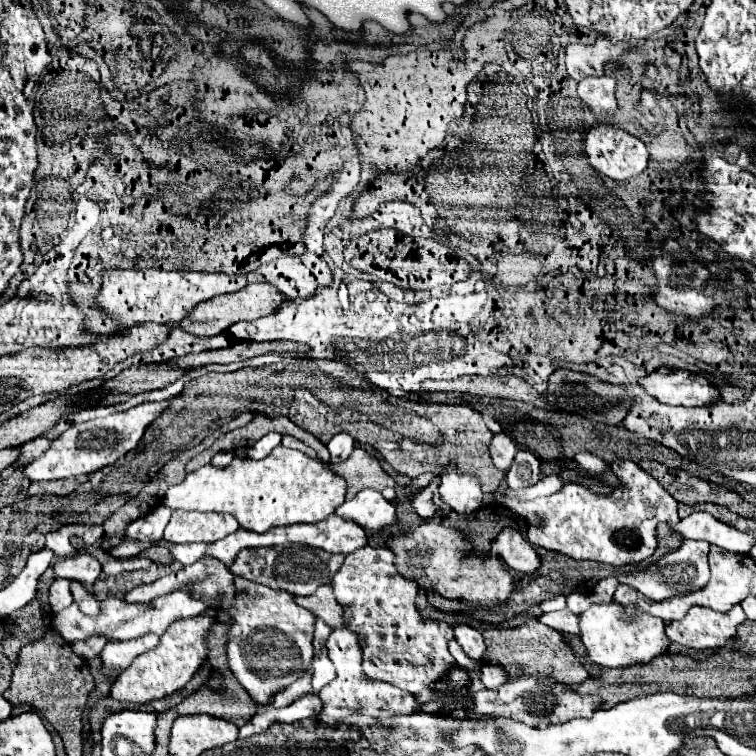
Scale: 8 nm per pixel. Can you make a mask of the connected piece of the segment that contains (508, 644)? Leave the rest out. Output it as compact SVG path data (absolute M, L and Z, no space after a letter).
M536 618L528 620L522 626L516 628L486 628L484 630L486 638L486 652L484 652L484 662L486 664L496 664L504 666L504 670L510 674L510 666L526 666L534 672L544 672L550 670L552 678L558 678L558 682L564 682L566 686L580 684L588 678L588 672L584 666L574 658L570 646L564 642L560 632L554 628L544 626Z

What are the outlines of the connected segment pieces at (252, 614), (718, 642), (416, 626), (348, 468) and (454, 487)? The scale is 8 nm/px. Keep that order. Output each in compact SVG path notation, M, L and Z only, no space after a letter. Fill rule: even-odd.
M208 554L206 558L200 558L198 562L184 566L178 572L172 572L150 584L136 586L134 590L126 592L122 600L130 604L150 604L150 600L156 596L186 586L194 590L196 598L220 600L220 604L212 610L216 614L220 612L228 616L228 666L256 704L268 704L276 692L296 682L296 678L312 664L312 632L316 618L306 608L298 606L290 592L272 590L268 586L238 578L226 566L222 566L222 562L210 558Z
M738 604L726 614L704 606L692 606L682 620L666 624L666 636L672 642L694 650L722 648L736 634L736 626L744 620L746 616Z
M360 548L346 556L342 568L332 580L336 600L344 606L344 628L358 634L358 642L364 652L364 672L368 678L392 682L402 690L410 690L412 694L438 694L438 684L446 680L446 676L458 668L454 658L448 651L448 643L454 638L453 629L446 622L438 622L432 618L424 618L414 604L416 596L416 580L398 574L394 566L394 554L386 548Z
M354 448L348 460L340 464L328 464L328 468L346 480L348 498L364 488L374 488L378 492L382 492L384 488L394 488L394 480L382 470L380 462L362 448Z
M448 472L442 474L440 478L440 496L442 500L458 514L470 514L478 510L484 504L494 502L494 498L486 492L480 490L480 484L476 478L468 474L458 474L458 472Z

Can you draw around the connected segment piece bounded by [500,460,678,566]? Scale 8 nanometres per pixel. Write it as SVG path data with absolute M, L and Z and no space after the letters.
M614 460L612 472L620 478L622 490L610 496L590 494L584 486L566 484L558 494L532 501L501 498L506 509L528 521L528 540L548 550L562 552L574 560L596 560L614 566L642 562L656 550L656 524L662 520L678 520L676 500L660 486L656 478L646 474L630 460Z

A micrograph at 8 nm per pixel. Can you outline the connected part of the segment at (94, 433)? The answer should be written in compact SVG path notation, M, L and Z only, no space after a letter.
M168 400L166 402L144 402L124 412L110 414L106 418L96 418L96 420L82 422L82 424L74 424L62 436L52 440L52 446L38 460L30 462L24 468L24 474L30 480L38 480L38 482L40 480L62 480L62 478L74 478L80 474L90 474L108 464L114 464L120 456L136 448L146 426L168 406L170 406Z

